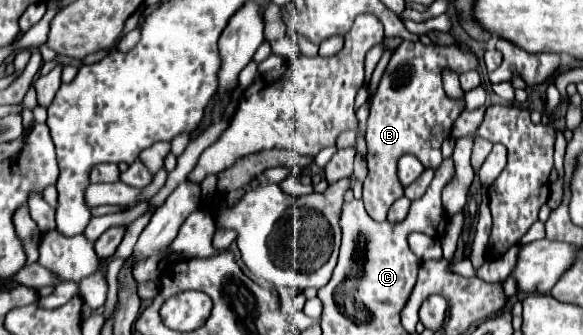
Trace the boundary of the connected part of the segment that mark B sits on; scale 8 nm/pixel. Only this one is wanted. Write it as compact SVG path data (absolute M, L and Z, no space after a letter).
M402 42L376 88L370 96L370 116L366 122L368 144L368 176L362 186L362 200L366 212L382 222L394 200L404 196L404 190L396 176L396 162L402 154L414 154L426 168L438 168L442 164L442 142L450 136L454 120L466 110L464 100L446 96L442 88L442 68L450 66L458 74L478 66L478 58L456 45L424 45L422 42Z

